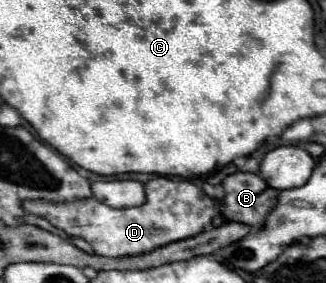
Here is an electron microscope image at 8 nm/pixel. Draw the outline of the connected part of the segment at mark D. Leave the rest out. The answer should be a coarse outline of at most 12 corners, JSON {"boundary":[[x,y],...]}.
{"boundary":[[153,177],[145,203],[23,201],[95,255],[141,255],[195,237],[217,203],[191,181]]}

